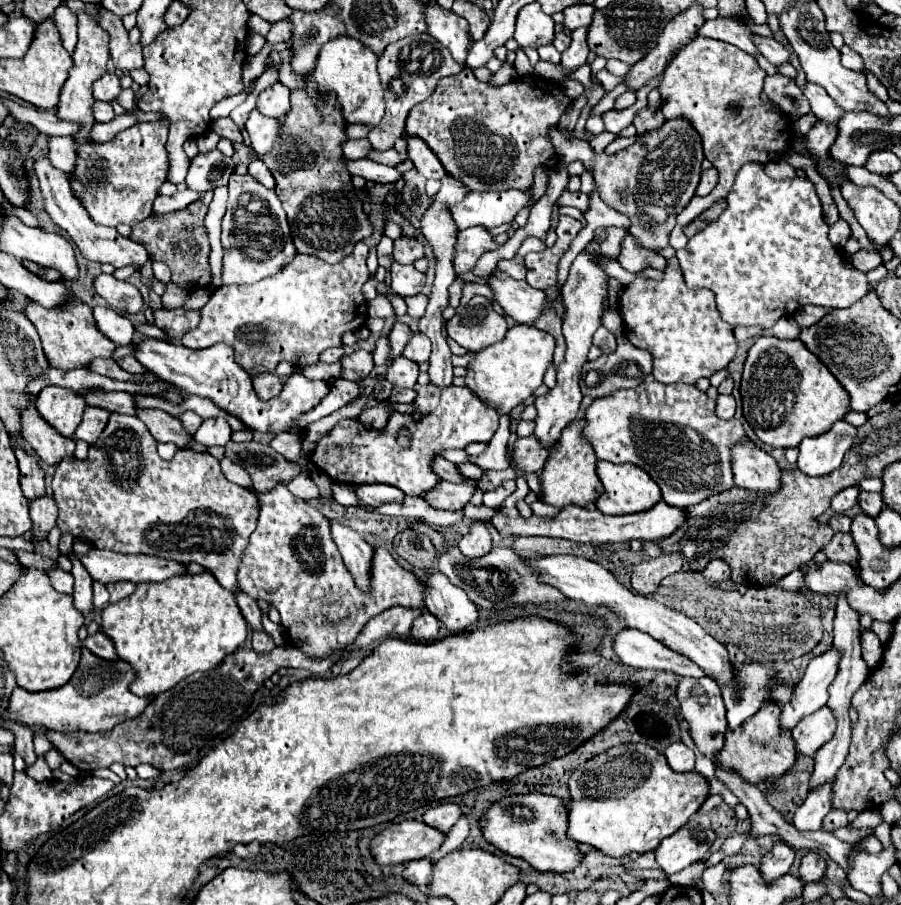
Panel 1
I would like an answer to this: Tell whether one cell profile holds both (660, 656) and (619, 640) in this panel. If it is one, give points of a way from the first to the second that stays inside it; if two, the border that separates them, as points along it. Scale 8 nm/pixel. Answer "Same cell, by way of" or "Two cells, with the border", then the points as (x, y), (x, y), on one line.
Same cell, by way of (660, 654), (649, 646)

